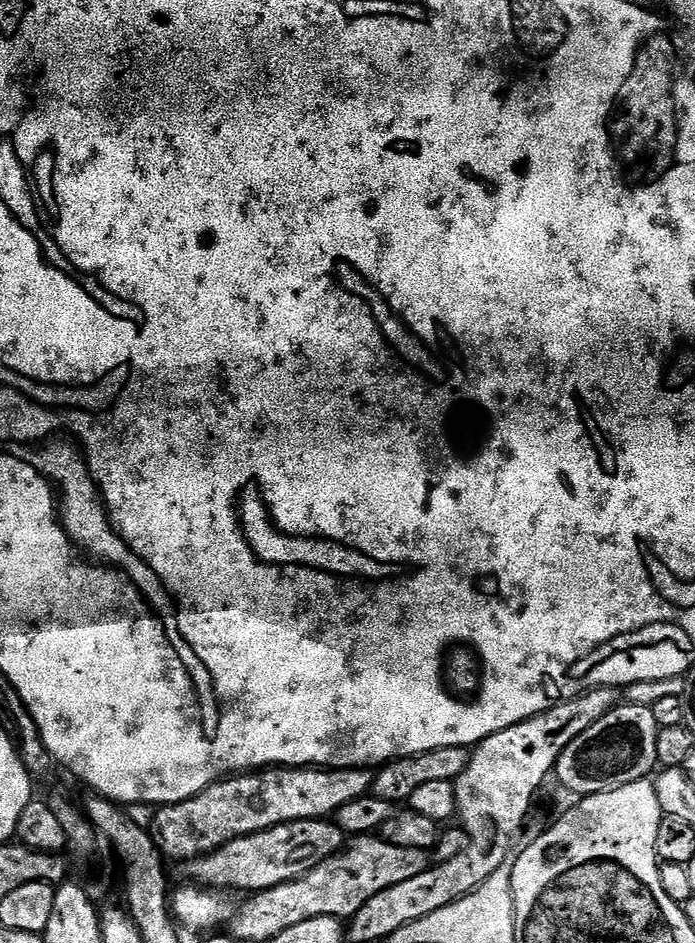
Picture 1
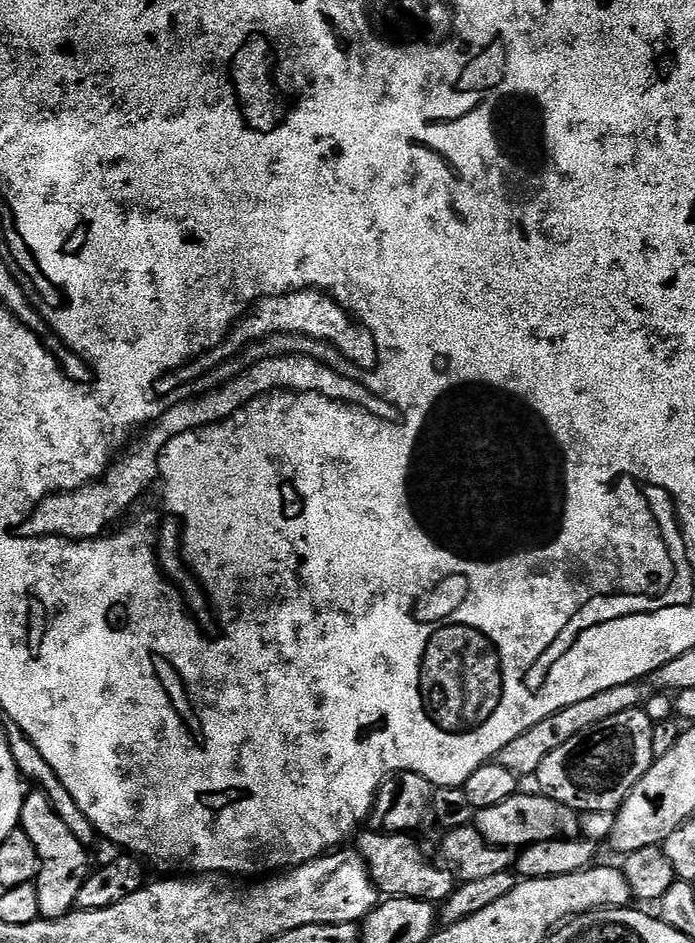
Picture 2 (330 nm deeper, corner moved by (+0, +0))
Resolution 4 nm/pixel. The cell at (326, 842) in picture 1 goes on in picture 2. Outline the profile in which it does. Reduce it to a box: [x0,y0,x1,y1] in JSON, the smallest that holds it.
[355,830,458,902]

